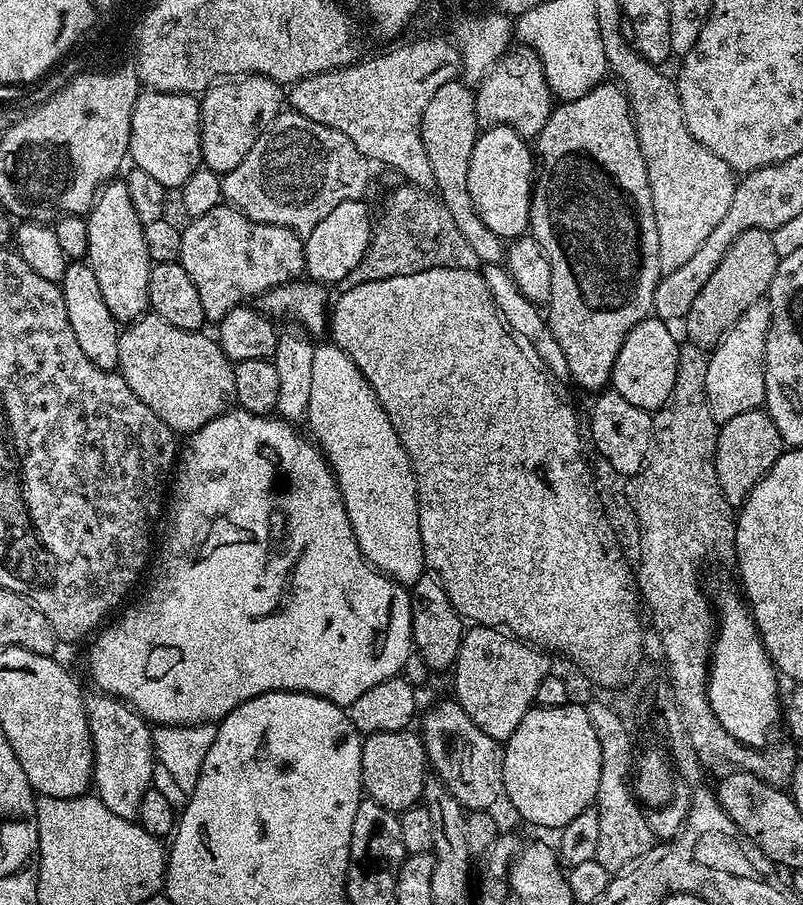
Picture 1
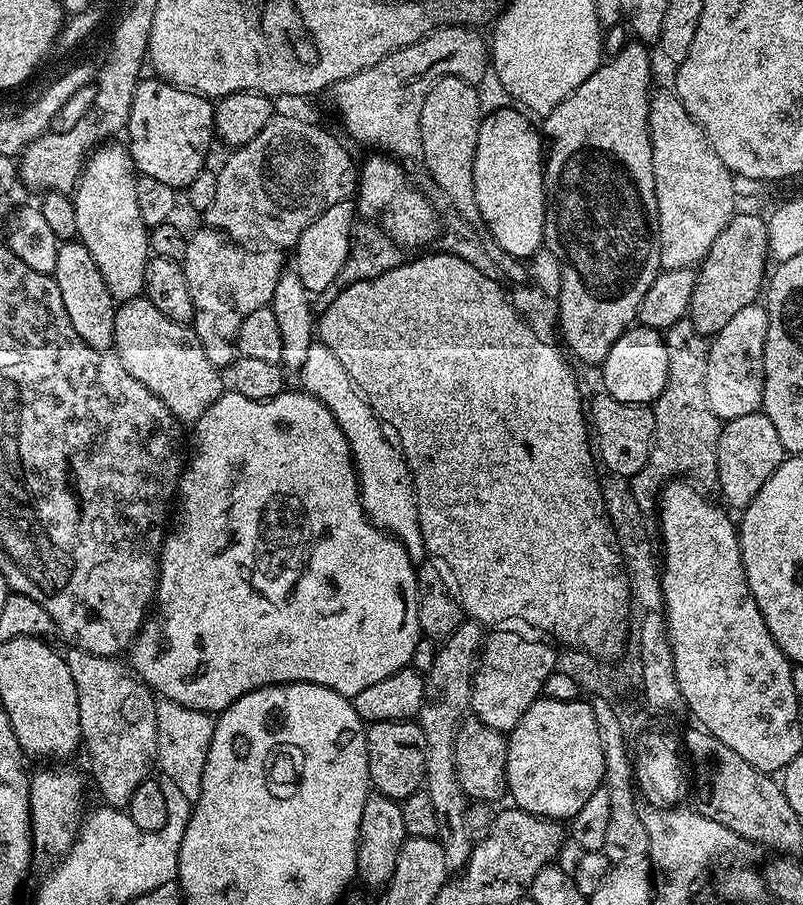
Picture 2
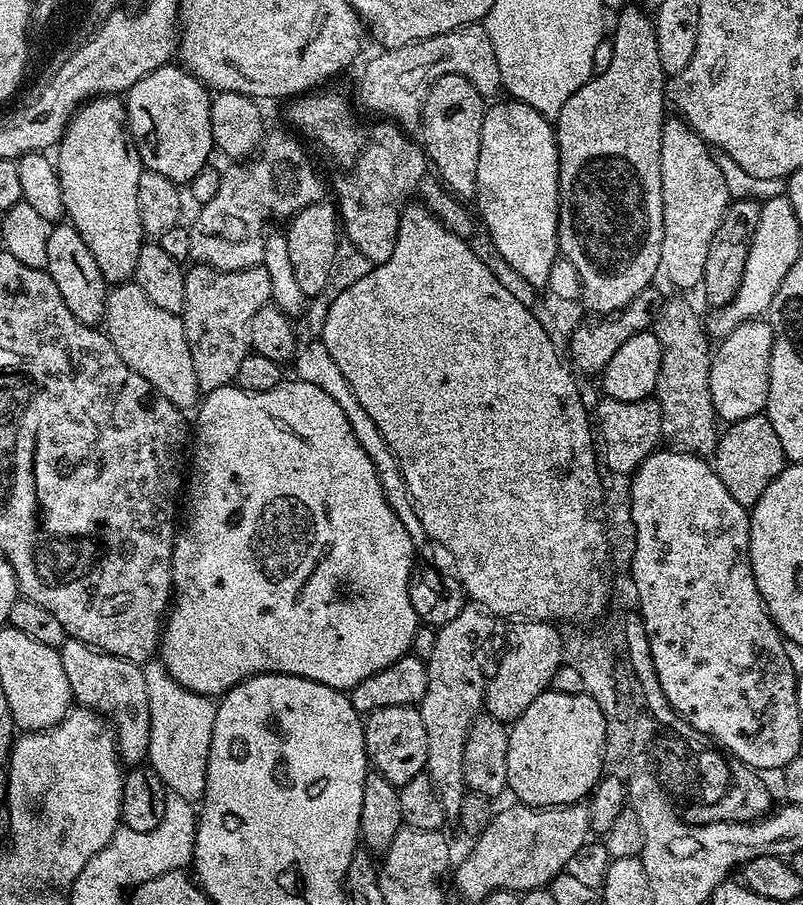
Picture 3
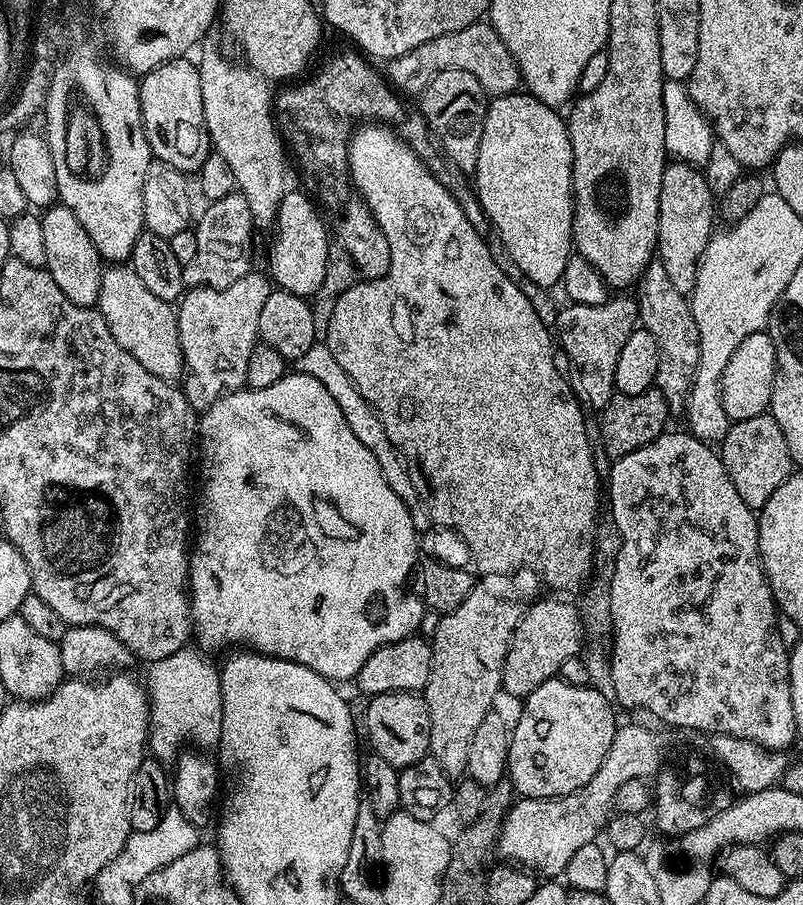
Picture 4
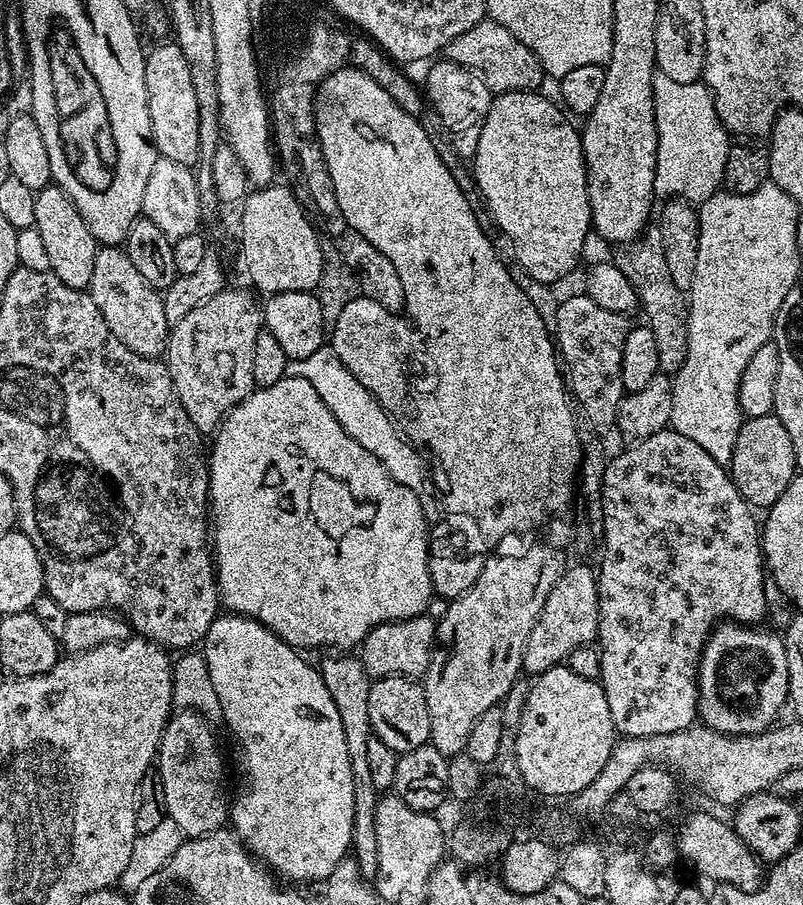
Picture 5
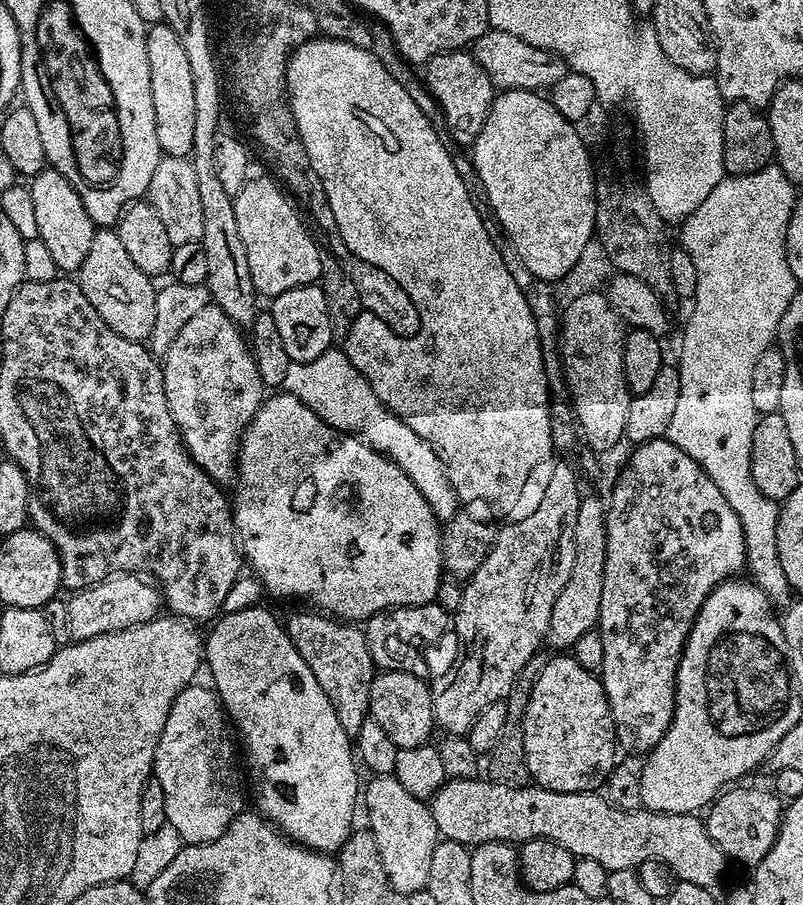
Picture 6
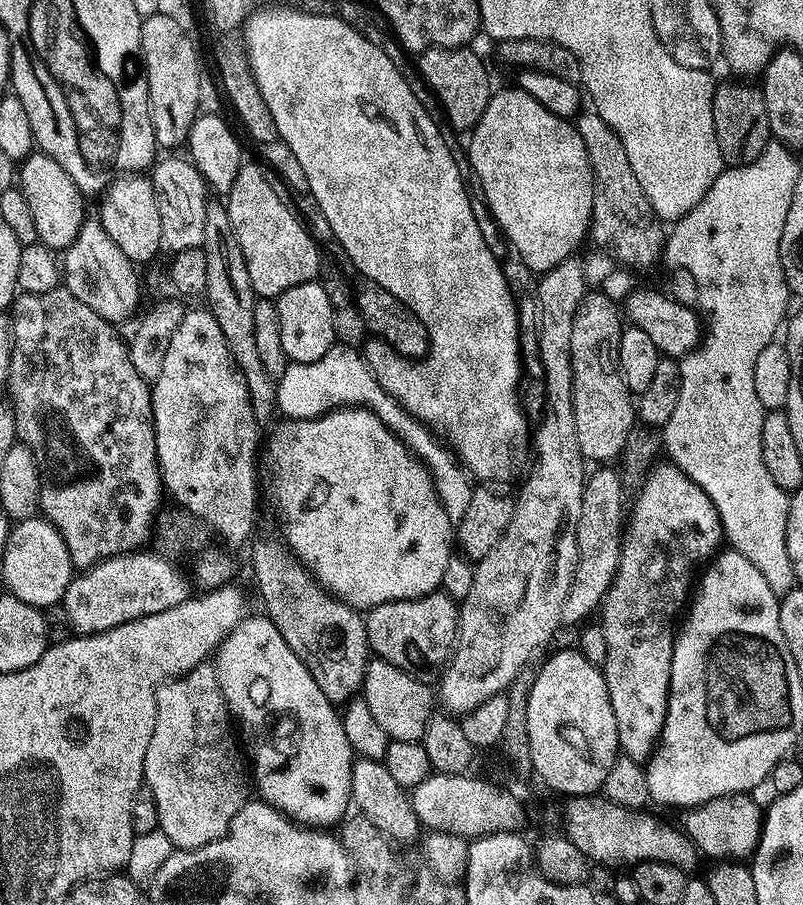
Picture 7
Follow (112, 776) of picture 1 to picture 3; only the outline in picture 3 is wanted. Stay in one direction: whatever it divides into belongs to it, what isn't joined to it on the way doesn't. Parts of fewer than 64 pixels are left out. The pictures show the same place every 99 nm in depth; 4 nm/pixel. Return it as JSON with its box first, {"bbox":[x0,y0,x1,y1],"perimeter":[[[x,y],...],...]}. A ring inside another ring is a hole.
{"bbox":[58,638,150,766],"perimeter":[[[71,638],[65,639],[58,651],[62,670],[70,678],[73,701],[107,718],[116,729],[116,748],[121,761],[128,766],[139,765],[147,757],[150,746],[150,705],[143,667]]]}

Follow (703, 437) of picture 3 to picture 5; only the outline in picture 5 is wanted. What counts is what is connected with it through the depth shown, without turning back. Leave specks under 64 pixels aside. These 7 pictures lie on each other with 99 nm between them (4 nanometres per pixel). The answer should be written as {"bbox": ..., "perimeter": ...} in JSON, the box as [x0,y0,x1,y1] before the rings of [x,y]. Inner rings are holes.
{"bbox":[614,226,688,374],"perimeter":[[[649,226],[640,233],[638,239],[619,249],[620,257],[614,262],[622,274],[634,286],[639,307],[644,308],[646,326],[654,334],[654,342],[658,342],[658,362],[664,374],[675,374],[686,362],[686,346],[688,345],[688,306],[685,293],[674,286],[674,278],[670,278],[670,270],[666,266],[666,250],[662,246],[662,234],[659,227]]]}

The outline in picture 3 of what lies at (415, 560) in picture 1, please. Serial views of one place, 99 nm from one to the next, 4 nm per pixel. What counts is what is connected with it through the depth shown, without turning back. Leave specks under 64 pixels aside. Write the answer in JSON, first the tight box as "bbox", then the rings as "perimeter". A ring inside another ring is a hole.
{"bbox":[295,338,426,546],"perimeter":[[[312,338],[307,342],[309,344],[301,343],[296,349],[295,379],[305,380],[314,386],[322,386],[322,390],[326,390],[326,394],[330,394],[330,398],[334,398],[334,402],[338,402],[338,406],[342,406],[342,410],[354,430],[354,438],[358,438],[358,442],[362,442],[362,450],[366,450],[366,454],[370,454],[370,462],[374,462],[382,490],[388,499],[388,505],[394,510],[394,514],[398,514],[402,526],[406,526],[406,534],[410,534],[413,545],[420,546],[420,543],[425,543],[426,540],[424,527],[415,508],[412,507],[412,495],[408,492],[404,475],[400,473],[400,463],[396,461],[396,455],[390,450],[390,446],[384,440],[378,426],[374,426],[374,418],[370,418],[370,414],[366,414],[366,410],[362,410],[362,402],[358,402],[350,382],[346,382],[342,370],[338,370],[334,358],[330,358],[330,350],[326,350],[323,340]]]}

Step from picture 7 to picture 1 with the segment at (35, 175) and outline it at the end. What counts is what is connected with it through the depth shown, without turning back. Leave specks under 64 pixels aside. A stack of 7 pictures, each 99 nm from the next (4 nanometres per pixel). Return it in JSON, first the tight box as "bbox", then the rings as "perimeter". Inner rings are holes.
{"bbox":[62,262,122,372],"perimeter":[[[87,262],[67,265],[62,291],[66,302],[66,318],[70,318],[70,327],[74,330],[74,338],[78,338],[78,346],[82,346],[82,354],[86,354],[86,358],[90,358],[90,362],[102,370],[110,372],[119,369],[118,342],[122,328],[102,299],[98,278],[94,278],[94,270]]]}

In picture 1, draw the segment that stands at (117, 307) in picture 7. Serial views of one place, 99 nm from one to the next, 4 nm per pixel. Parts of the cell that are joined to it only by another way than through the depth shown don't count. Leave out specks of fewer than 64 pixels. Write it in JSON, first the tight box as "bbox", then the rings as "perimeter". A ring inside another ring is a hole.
{"bbox":[118,314,236,434],"perimeter":[[[145,314],[133,320],[121,331],[118,342],[118,362],[120,377],[166,422],[166,426],[177,434],[197,432],[206,422],[218,418],[229,411],[236,391],[234,390],[234,364],[226,358],[226,354],[211,335],[204,336],[203,331],[191,332],[178,330],[178,326],[170,326],[166,318],[155,314]]]}

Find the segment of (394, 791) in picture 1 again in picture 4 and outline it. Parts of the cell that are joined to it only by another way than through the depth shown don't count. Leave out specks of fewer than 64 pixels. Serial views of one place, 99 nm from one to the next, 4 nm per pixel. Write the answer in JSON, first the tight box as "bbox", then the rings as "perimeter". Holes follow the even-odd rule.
{"bbox":[364,692,430,768],"perimeter":[[[391,692],[378,694],[367,701],[368,713],[364,724],[368,727],[368,740],[372,743],[371,751],[386,758],[390,766],[405,768],[429,755],[430,746],[430,710],[423,695],[414,692]]]}

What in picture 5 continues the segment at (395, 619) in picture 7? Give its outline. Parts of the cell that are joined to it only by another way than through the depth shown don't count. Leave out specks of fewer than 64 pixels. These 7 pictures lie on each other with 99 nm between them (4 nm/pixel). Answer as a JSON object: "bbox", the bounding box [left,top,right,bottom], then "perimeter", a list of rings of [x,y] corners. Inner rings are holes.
{"bbox":[358,615,437,680],"perimeter":[[[428,615],[411,616],[405,620],[388,620],[385,624],[374,626],[370,634],[358,645],[358,659],[372,680],[381,680],[391,676],[409,678],[427,677],[432,664],[432,647],[437,647],[437,621]]]}

